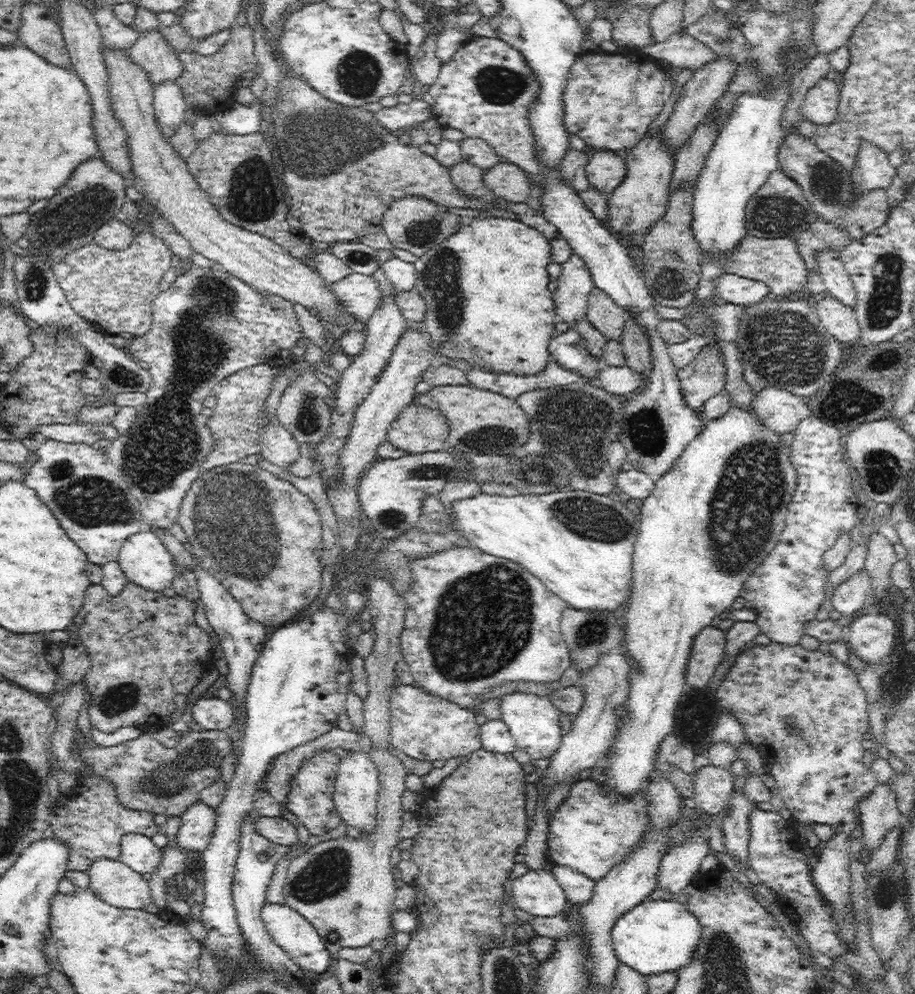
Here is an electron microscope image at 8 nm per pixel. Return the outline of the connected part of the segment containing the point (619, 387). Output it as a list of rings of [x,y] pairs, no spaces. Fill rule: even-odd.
[[[603,365],[598,378],[602,388],[613,395],[633,395],[641,389],[642,373],[632,370],[628,365],[610,367]]]

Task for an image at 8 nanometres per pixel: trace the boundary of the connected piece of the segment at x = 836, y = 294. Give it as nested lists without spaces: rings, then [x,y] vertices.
[[[820,250],[817,263],[817,273],[826,286],[826,295],[853,308],[856,300],[855,288],[852,279],[848,277],[848,271],[844,268],[840,250]]]

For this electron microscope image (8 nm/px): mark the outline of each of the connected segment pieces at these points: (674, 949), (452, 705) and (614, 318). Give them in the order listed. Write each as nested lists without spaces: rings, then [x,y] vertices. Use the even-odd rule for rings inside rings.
[[[649,898],[617,918],[612,930],[612,943],[620,963],[646,976],[678,972],[686,968],[694,958],[694,951],[698,950],[701,936],[699,920],[688,910],[687,905],[682,905],[675,898]]]
[[[398,681],[390,692],[390,714],[391,726],[390,737],[393,748],[406,753],[406,755],[418,759],[433,762],[442,759],[466,756],[476,752],[481,747],[481,737],[479,734],[480,725],[476,723],[476,715],[468,708],[462,708],[459,704],[446,698],[436,696],[426,692],[422,687],[411,683]]]
[[[594,287],[588,296],[586,318],[608,340],[620,340],[629,313],[614,302],[602,289]]]

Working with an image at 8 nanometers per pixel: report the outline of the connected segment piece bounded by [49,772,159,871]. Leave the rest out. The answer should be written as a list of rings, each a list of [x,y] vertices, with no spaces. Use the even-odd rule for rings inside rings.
[[[93,773],[83,779],[78,775],[78,786],[65,794],[63,805],[60,799],[53,808],[49,828],[53,830],[51,838],[68,845],[68,868],[88,871],[90,865],[99,858],[119,860],[121,856],[121,838],[128,833],[138,833],[152,838],[159,831],[154,821],[154,813],[126,808],[117,797],[113,782]]]

